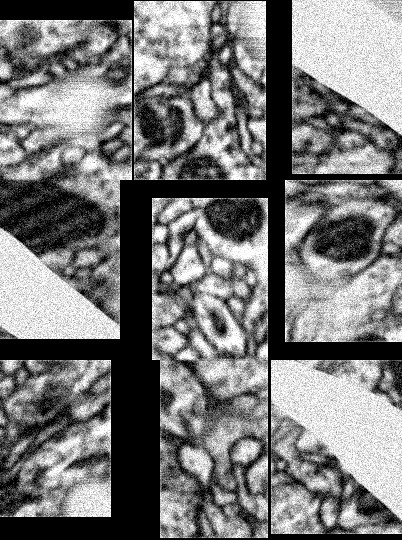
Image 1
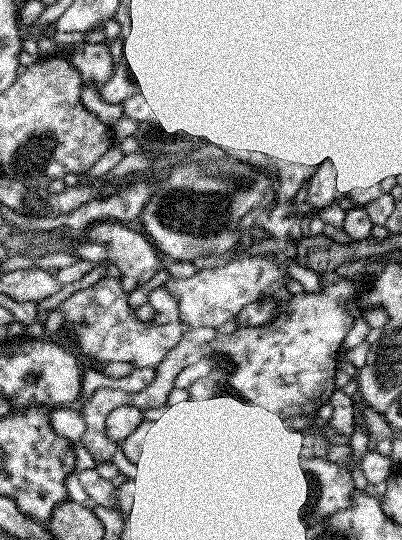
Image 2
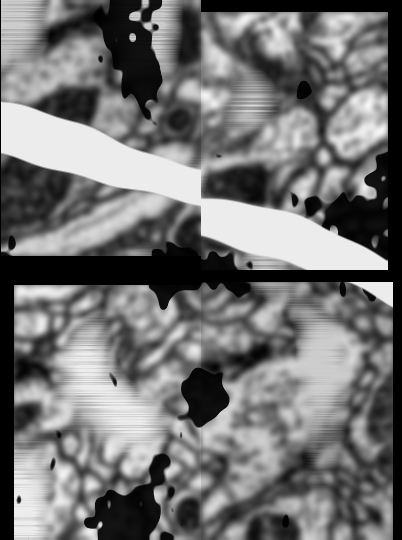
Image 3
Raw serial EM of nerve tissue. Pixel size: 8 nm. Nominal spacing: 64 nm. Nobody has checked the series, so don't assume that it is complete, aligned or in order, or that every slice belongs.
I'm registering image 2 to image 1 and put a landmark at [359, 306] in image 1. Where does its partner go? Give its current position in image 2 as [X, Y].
[231, 291]

